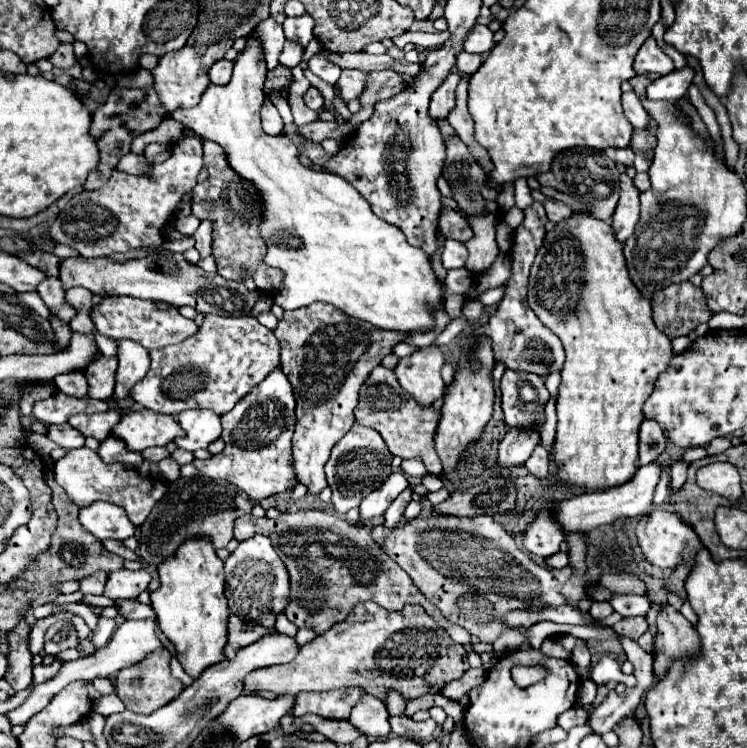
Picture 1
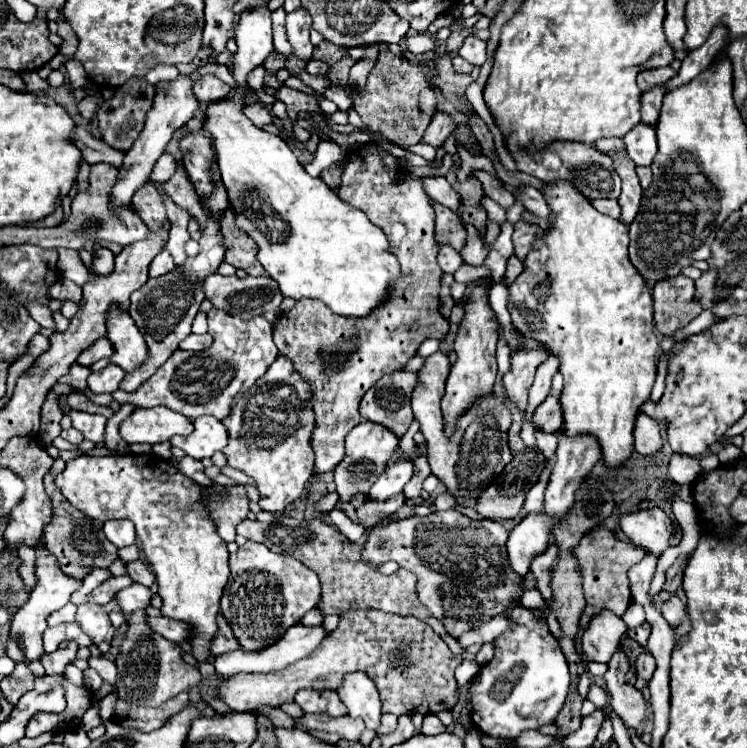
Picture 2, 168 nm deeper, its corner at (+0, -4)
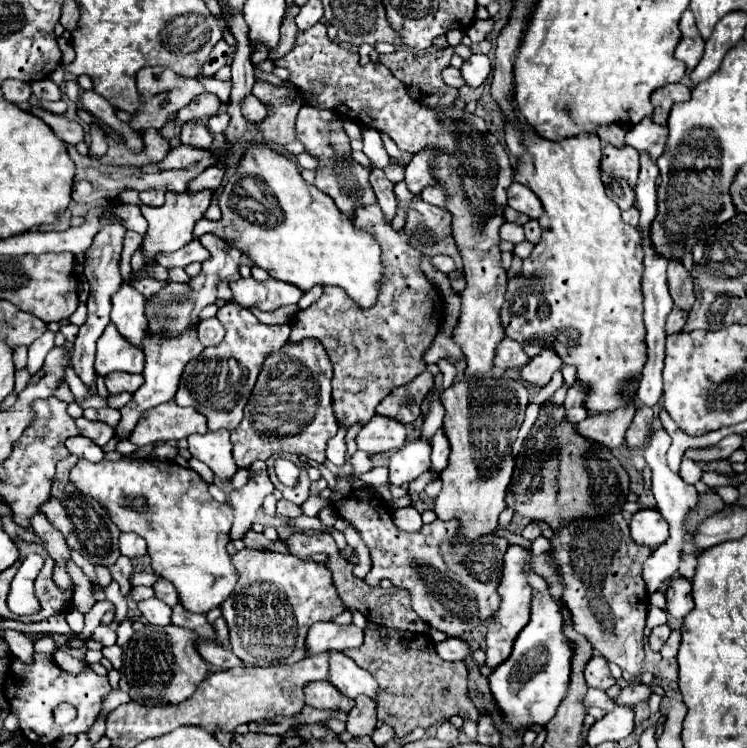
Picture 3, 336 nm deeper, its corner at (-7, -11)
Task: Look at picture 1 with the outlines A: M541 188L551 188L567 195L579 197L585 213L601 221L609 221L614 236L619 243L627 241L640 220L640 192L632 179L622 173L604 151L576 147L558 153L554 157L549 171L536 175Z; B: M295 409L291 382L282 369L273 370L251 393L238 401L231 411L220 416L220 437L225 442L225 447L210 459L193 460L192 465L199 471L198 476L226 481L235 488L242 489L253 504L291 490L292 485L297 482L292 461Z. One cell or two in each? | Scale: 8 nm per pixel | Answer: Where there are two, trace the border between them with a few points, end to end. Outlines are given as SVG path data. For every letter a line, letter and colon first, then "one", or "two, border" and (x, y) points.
A: two, border (621, 172), (619, 176), (619, 196), (609, 220)
B: one

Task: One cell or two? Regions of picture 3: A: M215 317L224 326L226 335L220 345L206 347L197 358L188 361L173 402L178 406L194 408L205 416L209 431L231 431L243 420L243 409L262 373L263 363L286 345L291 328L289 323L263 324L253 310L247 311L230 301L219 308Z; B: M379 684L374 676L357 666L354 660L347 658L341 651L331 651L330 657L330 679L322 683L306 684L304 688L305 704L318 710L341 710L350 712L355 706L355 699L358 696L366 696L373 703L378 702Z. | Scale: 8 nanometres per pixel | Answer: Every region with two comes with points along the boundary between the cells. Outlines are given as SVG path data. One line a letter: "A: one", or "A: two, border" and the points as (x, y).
A: one
B: two, border (328, 681), (344, 695), (354, 699)

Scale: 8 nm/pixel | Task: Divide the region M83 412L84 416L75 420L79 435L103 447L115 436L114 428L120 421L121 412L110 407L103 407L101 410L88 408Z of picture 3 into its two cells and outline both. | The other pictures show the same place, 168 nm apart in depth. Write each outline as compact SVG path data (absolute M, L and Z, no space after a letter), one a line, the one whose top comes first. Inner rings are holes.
M103 407L101 410L88 408L83 412L84 417L86 417L87 420L99 421L112 426L112 428L115 428L116 425L118 425L118 421L120 421L121 417L121 412L119 409L110 407Z
M86 417L76 418L76 426L79 430L79 435L92 440L94 444L103 447L107 444L113 436L115 431L112 426L99 422L87 420Z

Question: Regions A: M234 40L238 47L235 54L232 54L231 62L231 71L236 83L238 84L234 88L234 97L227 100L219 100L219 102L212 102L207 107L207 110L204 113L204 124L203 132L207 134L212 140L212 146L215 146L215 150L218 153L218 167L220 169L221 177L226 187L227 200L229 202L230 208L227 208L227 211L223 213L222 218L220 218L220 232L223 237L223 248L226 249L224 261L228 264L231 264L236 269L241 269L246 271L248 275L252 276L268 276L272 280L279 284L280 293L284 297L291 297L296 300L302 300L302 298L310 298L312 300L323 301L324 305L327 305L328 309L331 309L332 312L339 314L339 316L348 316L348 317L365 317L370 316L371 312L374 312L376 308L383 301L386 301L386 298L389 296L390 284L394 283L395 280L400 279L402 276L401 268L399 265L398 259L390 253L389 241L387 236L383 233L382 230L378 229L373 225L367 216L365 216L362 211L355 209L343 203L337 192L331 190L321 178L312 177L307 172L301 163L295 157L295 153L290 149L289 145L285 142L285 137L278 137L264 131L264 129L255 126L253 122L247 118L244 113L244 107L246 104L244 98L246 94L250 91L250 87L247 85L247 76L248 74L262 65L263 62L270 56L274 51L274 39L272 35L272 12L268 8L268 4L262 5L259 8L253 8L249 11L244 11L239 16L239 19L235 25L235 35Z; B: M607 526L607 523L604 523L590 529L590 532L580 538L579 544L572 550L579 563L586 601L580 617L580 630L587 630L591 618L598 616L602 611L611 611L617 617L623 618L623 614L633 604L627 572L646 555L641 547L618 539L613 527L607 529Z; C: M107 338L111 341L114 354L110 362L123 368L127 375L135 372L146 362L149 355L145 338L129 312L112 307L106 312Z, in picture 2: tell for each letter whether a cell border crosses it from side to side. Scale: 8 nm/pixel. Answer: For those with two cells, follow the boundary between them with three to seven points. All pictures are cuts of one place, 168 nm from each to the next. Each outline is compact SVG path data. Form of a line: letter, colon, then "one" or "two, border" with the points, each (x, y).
A: two, border (231, 207), (234, 222), (257, 246), (256, 258), (268, 275)
B: one
C: one

